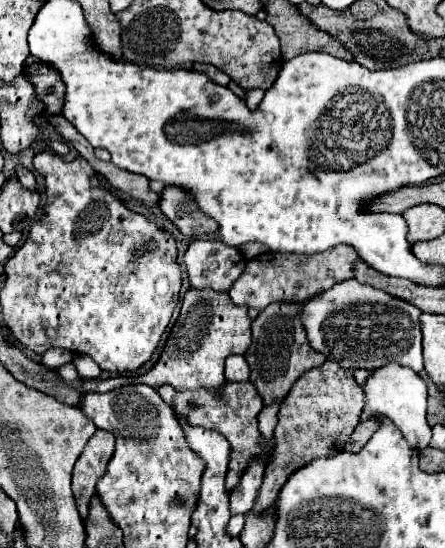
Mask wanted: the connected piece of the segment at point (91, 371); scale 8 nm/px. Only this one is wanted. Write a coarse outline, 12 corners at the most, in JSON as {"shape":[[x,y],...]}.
{"shape":[[74,356],[78,376],[96,380],[100,366],[88,356]]}

